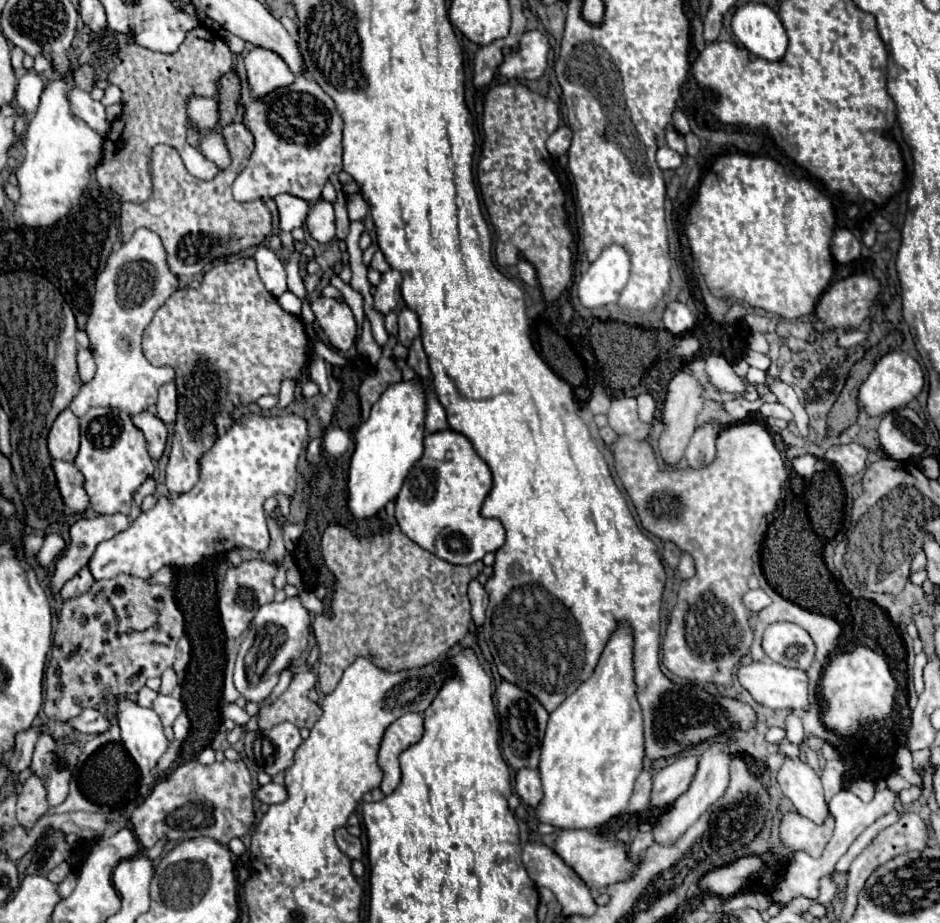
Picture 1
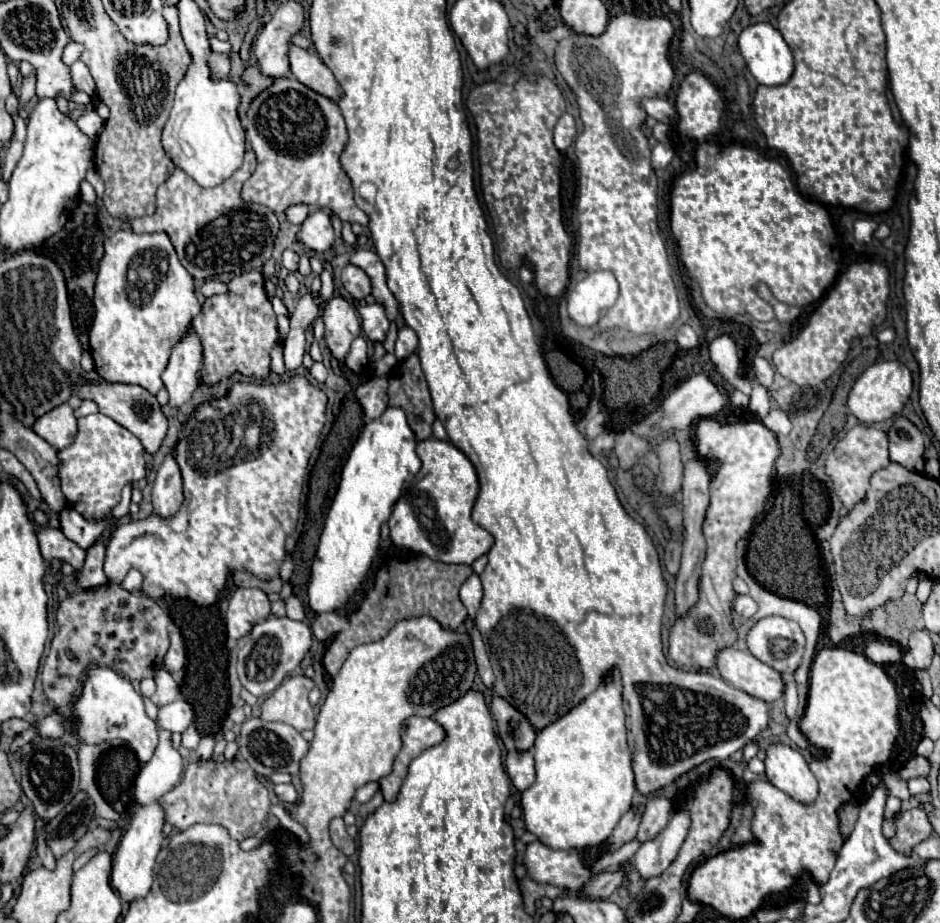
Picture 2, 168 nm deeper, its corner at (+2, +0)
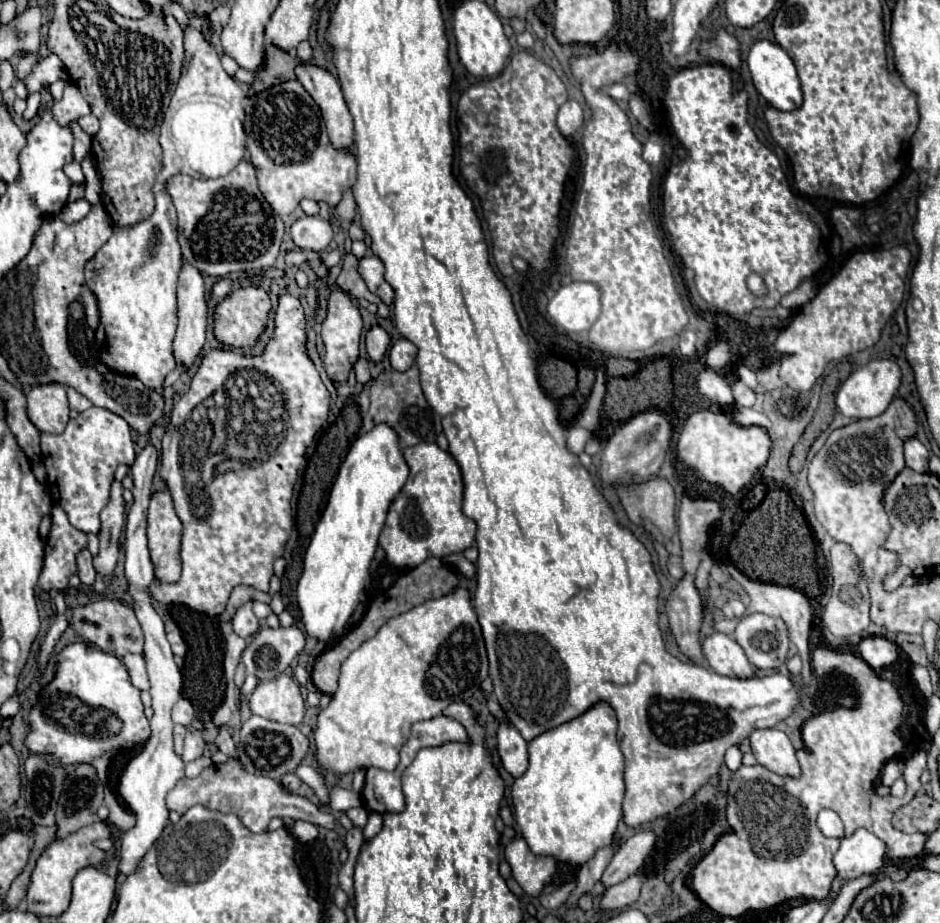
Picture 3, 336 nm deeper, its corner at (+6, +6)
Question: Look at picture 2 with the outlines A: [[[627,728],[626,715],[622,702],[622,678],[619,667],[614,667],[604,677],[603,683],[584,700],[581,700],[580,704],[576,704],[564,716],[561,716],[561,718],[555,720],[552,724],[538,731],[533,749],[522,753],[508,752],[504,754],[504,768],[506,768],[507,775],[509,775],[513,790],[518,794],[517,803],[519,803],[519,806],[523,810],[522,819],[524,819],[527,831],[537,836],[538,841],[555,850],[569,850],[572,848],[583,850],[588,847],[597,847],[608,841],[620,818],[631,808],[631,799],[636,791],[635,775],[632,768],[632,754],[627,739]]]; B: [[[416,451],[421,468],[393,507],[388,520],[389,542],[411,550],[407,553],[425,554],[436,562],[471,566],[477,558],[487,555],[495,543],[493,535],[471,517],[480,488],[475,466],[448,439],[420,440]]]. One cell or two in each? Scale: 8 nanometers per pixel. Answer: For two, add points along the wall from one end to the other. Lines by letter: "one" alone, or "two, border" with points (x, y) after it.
A: two, border (531, 750), (535, 778), (530, 786), (518, 794)
B: one

